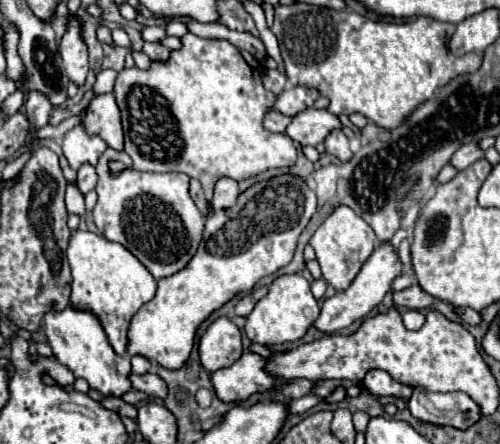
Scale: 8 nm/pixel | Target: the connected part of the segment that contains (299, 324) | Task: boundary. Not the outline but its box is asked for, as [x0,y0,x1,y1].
[245,274,319,346]

